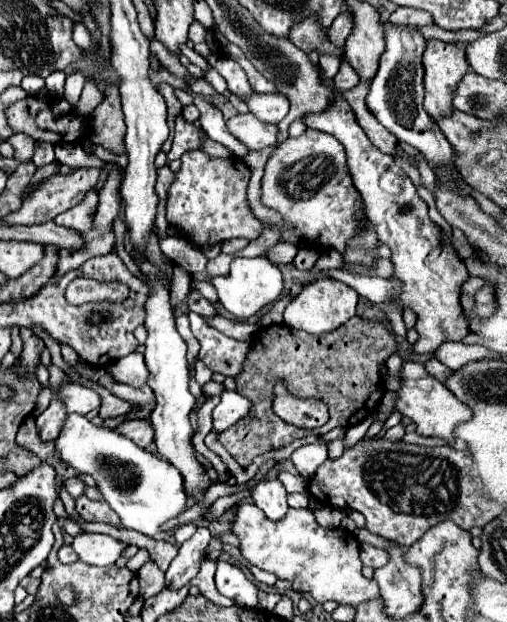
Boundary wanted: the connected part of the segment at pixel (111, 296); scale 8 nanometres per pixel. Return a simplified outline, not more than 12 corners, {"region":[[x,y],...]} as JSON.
{"region":[[94,279],[70,283],[70,303],[124,303],[128,287]]}

